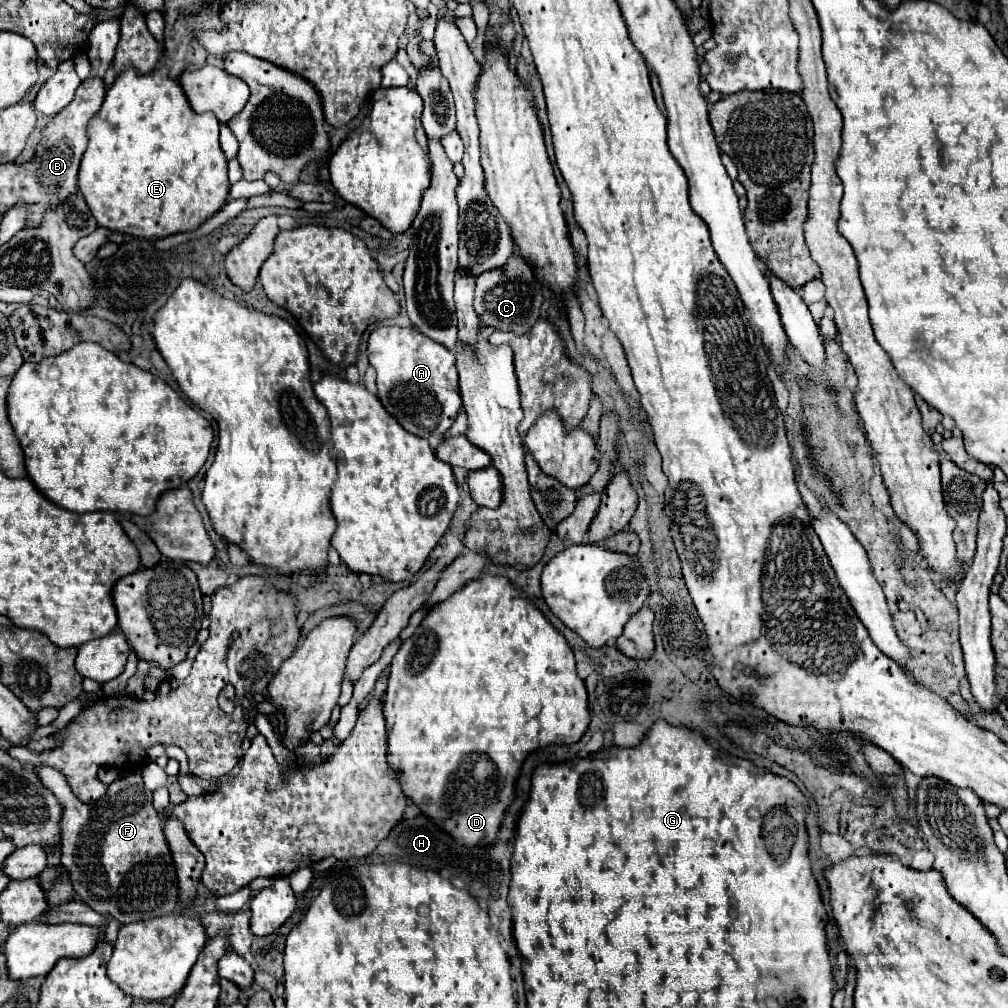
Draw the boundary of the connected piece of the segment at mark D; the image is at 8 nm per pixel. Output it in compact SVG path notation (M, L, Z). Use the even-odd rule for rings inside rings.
M482 574L480 578L462 586L448 600L440 602L440 606L432 606L426 618L422 620L422 624L418 626L418 630L414 632L414 636L408 638L400 646L400 650L396 652L390 664L388 690L384 698L384 718L386 718L386 732L388 732L386 758L388 758L388 766L396 774L400 774L396 776L400 782L400 788L420 808L424 816L428 816L440 830L448 832L458 844L464 844L468 848L494 844L498 830L504 822L504 814L514 802L514 786L526 756L550 744L574 744L584 736L590 724L586 686L576 674L574 654L566 638L560 632L556 632L556 628L546 620L546 616L538 608L532 606L532 602L524 602L524 598L520 598L520 592L506 578L488 576L488 574Z

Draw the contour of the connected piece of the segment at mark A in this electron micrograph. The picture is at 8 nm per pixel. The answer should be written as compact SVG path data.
M382 326L368 338L368 360L376 370L378 400L404 430L420 438L446 434L462 408L454 350L414 328Z

